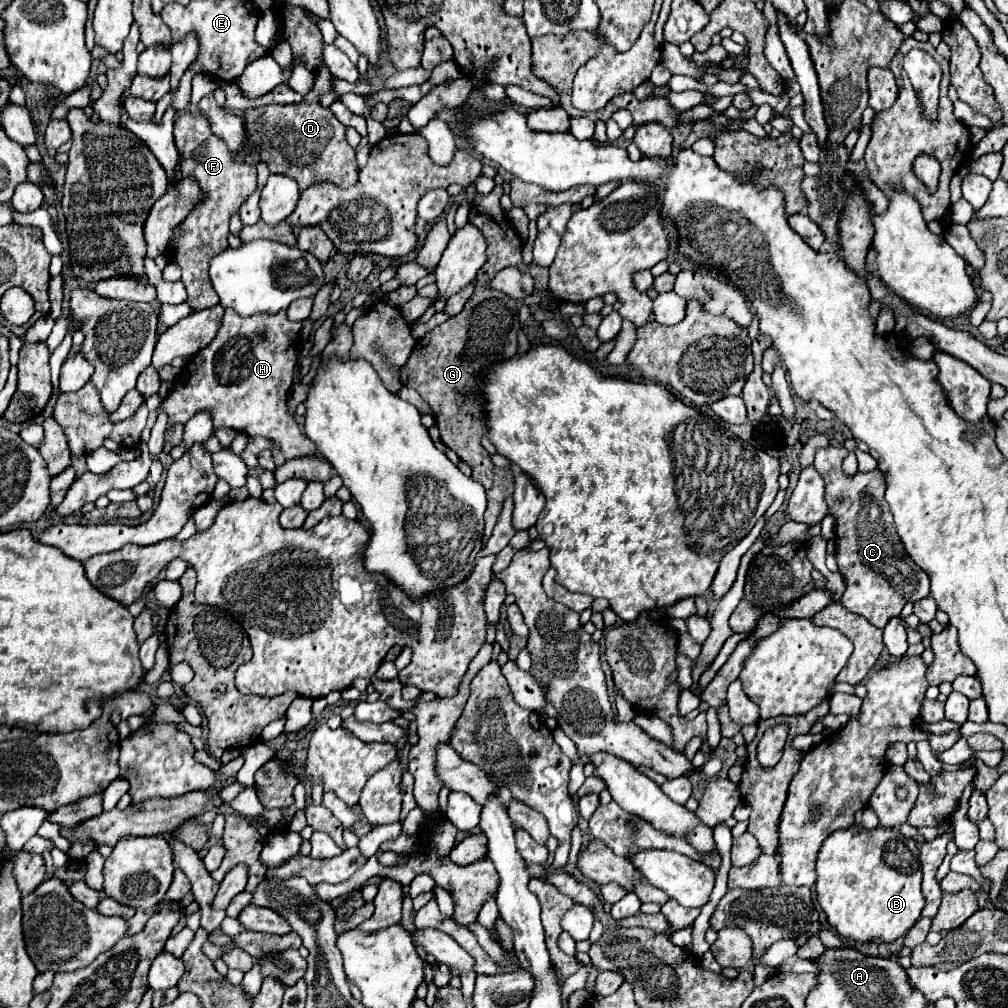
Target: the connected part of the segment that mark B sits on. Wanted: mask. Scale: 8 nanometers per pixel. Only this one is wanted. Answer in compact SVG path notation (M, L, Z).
M856 824L848 830L836 830L820 848L816 862L816 892L818 904L828 916L832 928L838 930L840 936L858 940L858 942L894 942L904 936L918 920L924 908L924 896L920 892L922 872L918 846L912 838L902 836L896 828L874 828L868 832L860 832Z

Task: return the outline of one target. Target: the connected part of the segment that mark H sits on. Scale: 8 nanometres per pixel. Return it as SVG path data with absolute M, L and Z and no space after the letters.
M224 312L212 344L184 366L182 374L176 378L172 394L162 402L162 408L168 414L168 424L184 424L194 414L210 410L214 430L232 428L248 436L264 436L272 440L276 444L276 466L282 466L296 456L316 454L314 442L308 440L288 412L288 392L298 362L298 330L300 322L290 322L286 312L248 318L236 316L236 312Z

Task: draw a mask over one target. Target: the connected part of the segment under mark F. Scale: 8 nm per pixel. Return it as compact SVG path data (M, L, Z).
M178 116L174 124L174 138L180 154L180 176L192 176L198 182L204 200L200 200L196 208L192 208L192 212L176 226L180 230L180 236L174 238L168 250L168 260L176 262L182 270L182 282L188 292L186 302L196 310L206 310L218 304L218 296L212 288L212 282L208 280L210 260L228 248L230 216L236 214L240 204L258 190L256 168L236 160L224 140L220 140L220 136L212 132L210 122L204 116Z

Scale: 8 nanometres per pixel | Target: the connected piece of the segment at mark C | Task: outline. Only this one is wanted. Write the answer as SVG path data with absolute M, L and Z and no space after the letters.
M826 446L816 450L814 460L816 470L826 482L828 510L836 518L836 558L840 574L846 580L841 603L850 612L868 618L870 624L884 628L886 620L898 616L906 602L914 604L930 594L930 580L920 568L916 568L896 536L892 514L888 504L884 504L884 474L872 470L846 476L842 472L844 456L846 448Z

